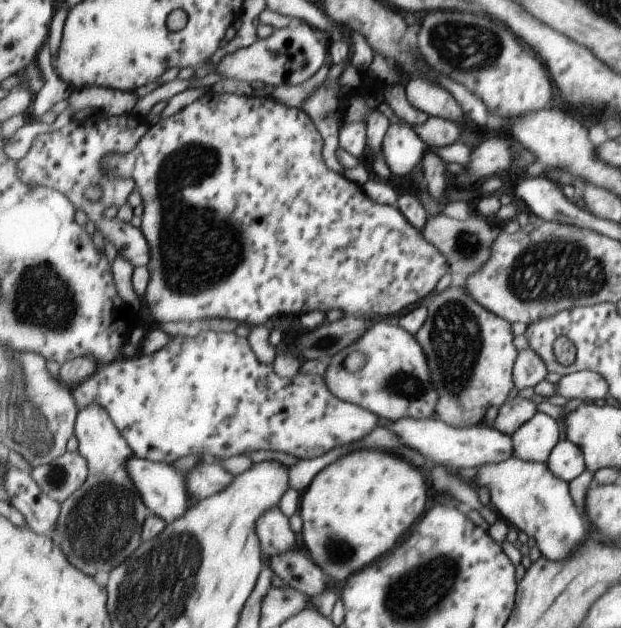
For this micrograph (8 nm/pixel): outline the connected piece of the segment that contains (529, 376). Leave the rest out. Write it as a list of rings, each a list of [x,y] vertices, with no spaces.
[[[530,346],[520,351],[514,366],[513,382],[517,390],[535,388],[549,376],[546,362]]]

